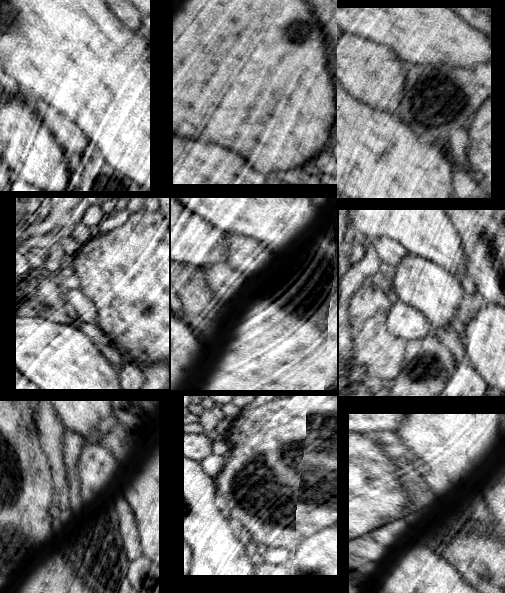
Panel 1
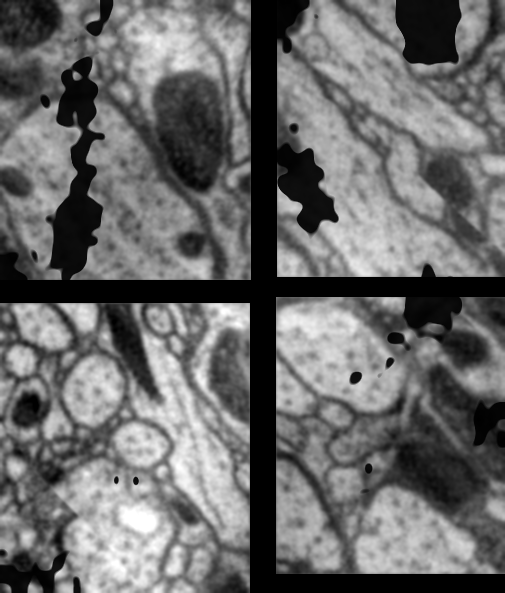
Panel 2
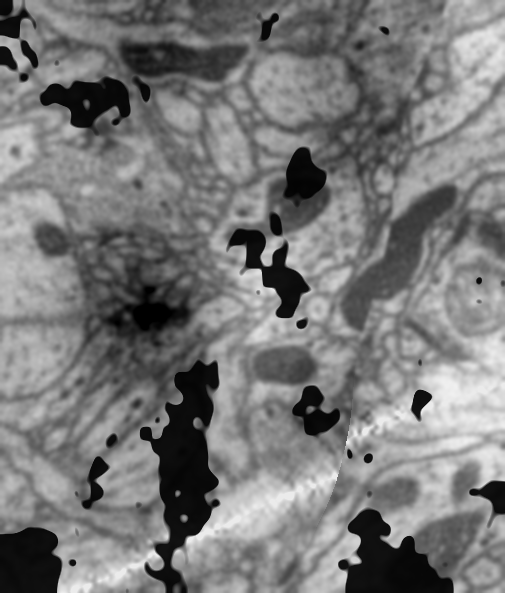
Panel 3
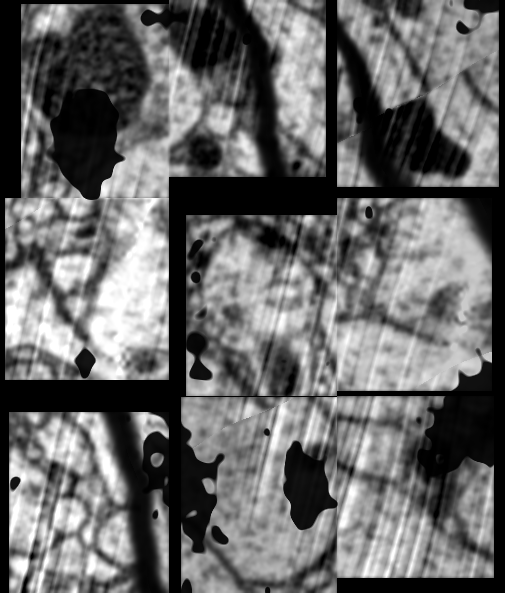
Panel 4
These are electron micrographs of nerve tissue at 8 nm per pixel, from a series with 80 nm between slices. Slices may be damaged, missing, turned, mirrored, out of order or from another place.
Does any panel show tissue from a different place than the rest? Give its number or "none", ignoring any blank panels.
3

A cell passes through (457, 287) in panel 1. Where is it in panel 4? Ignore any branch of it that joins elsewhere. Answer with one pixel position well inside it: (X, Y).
(65, 446)

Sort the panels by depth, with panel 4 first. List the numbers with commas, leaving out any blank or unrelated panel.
4, 2, 1

